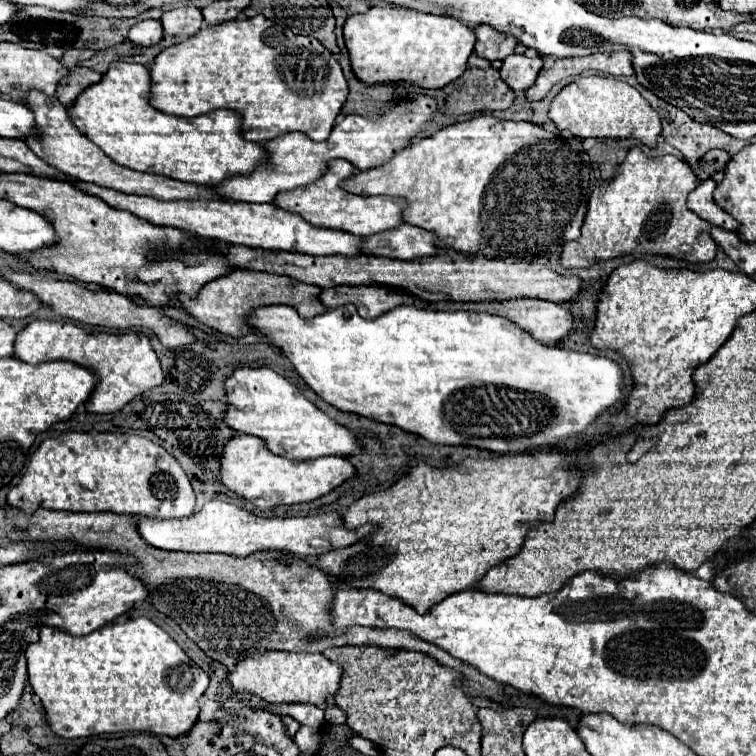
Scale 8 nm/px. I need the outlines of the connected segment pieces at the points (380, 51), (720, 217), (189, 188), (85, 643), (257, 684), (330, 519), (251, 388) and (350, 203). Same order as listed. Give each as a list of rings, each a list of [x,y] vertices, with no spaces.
[[[372,6],[366,14],[350,16],[344,24],[344,42],[352,72],[364,84],[414,84],[438,90],[464,74],[466,60],[474,52],[472,28],[450,16],[424,14],[410,8]]]
[[[712,178],[700,182],[690,194],[688,194],[688,208],[692,212],[696,212],[702,220],[714,224],[714,226],[720,226],[724,230],[736,230],[738,228],[738,222],[726,214],[712,198],[712,192],[716,188],[716,182]]]
[[[28,92],[24,104],[32,110],[36,120],[36,132],[28,136],[28,148],[36,152],[46,164],[52,164],[52,168],[58,168],[58,172],[64,172],[66,176],[80,178],[84,182],[92,182],[98,186],[108,186],[112,190],[124,192],[124,194],[144,194],[158,200],[196,200],[196,198],[220,198],[212,188],[208,186],[196,186],[180,180],[172,180],[166,176],[156,174],[144,174],[130,168],[124,168],[116,162],[112,162],[92,140],[88,140],[84,134],[78,132],[78,128],[72,124],[68,110],[56,100],[56,96],[44,96],[42,92]]]
[[[130,618],[128,622],[120,624],[108,624],[92,634],[86,636],[70,636],[64,630],[58,628],[50,628],[44,626],[40,628],[40,640],[30,644],[26,648],[26,660],[28,660],[28,680],[30,686],[34,690],[34,694],[40,698],[44,712],[46,712],[46,722],[52,728],[52,732],[60,738],[86,738],[86,736],[96,736],[96,734],[116,734],[116,732],[146,732],[146,734],[154,734],[154,736],[180,736],[184,732],[188,732],[194,722],[198,720],[198,698],[204,694],[204,690],[208,688],[208,674],[204,670],[200,670],[196,664],[190,662],[190,658],[184,654],[184,650],[160,628],[156,626],[152,620],[148,618]]]
[[[264,652],[252,658],[246,658],[238,662],[236,670],[228,674],[228,682],[236,692],[248,692],[264,702],[310,702],[318,706],[320,710],[332,708],[334,706],[334,694],[340,684],[340,664],[326,660],[322,654],[312,654],[312,652]]]
[[[212,500],[190,518],[176,520],[156,520],[156,518],[138,518],[140,536],[162,550],[180,550],[180,552],[220,552],[232,556],[248,556],[260,550],[288,550],[300,556],[320,556],[336,548],[350,546],[368,534],[374,532],[372,524],[366,524],[358,530],[348,530],[342,522],[342,516],[336,512],[300,516],[300,518],[260,518],[246,510],[238,510],[234,504]]]
[[[236,368],[226,378],[224,388],[228,398],[224,422],[236,432],[258,436],[276,456],[314,460],[320,456],[350,456],[360,452],[360,444],[348,428],[330,420],[322,410],[306,400],[294,384],[270,368]]]
[[[332,160],[332,168],[328,168],[328,172],[324,172],[324,176],[320,176],[320,180],[316,180],[304,188],[294,188],[292,192],[276,194],[274,204],[282,210],[296,212],[308,224],[312,224],[316,228],[342,230],[342,232],[350,232],[360,238],[378,234],[378,232],[384,232],[384,230],[390,230],[390,228],[396,228],[398,224],[402,224],[402,210],[404,210],[406,202],[402,198],[394,198],[394,196],[356,196],[356,194],[344,192],[340,188],[340,182],[352,174],[354,174],[352,164],[348,164],[346,160]]]

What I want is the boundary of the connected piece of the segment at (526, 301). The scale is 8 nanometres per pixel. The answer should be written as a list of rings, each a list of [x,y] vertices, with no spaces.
[[[512,298],[512,300],[504,300],[504,302],[492,300],[492,302],[474,302],[474,304],[442,302],[442,310],[470,310],[470,312],[486,312],[486,314],[494,314],[494,316],[504,316],[504,318],[512,320],[514,324],[518,324],[522,330],[526,330],[534,340],[540,340],[542,344],[548,344],[548,346],[560,342],[566,334],[572,332],[572,326],[574,326],[574,320],[566,308],[562,308],[560,304],[554,304],[554,302],[538,300],[538,298]]]

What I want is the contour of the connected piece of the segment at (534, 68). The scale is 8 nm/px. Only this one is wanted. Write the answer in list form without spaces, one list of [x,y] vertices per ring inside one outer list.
[[[510,54],[502,68],[502,80],[516,92],[524,92],[526,88],[532,86],[532,82],[536,80],[538,72],[542,70],[542,58],[526,58],[522,54]]]

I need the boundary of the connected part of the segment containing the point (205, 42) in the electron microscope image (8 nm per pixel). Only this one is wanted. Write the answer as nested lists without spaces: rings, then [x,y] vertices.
[[[262,14],[220,26],[206,26],[184,42],[164,48],[150,68],[150,78],[150,104],[156,110],[178,116],[198,116],[218,108],[236,110],[242,116],[242,136],[258,144],[288,132],[304,132],[314,142],[326,140],[348,96],[348,84],[340,64],[320,42],[298,36]]]

